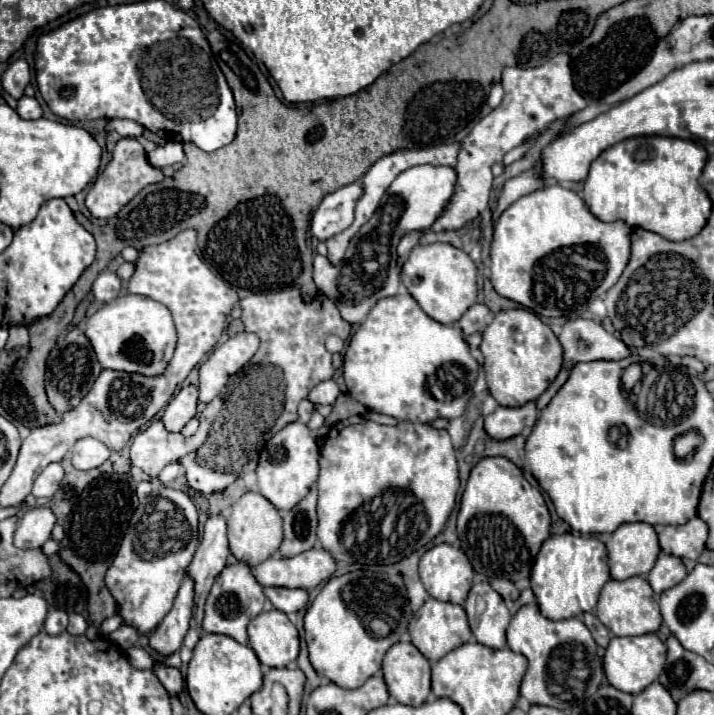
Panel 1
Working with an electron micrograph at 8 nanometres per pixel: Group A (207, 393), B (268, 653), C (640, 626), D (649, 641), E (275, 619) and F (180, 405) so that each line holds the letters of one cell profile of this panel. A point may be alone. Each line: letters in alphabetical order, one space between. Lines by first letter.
A
B E
C
D
F

